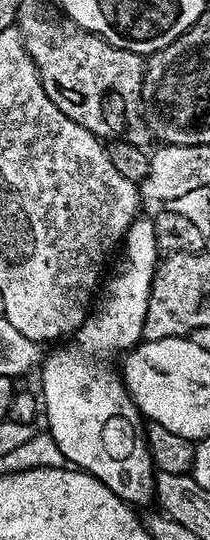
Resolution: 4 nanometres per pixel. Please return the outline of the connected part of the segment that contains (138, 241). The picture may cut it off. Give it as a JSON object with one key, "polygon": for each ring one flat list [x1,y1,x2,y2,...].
{"polygon":[[137,218,129,226,126,236,123,237,121,253,123,261,115,268,115,273,106,277,97,299,94,301,93,310,88,312,87,320,81,325,77,333,79,344,72,348,63,348,51,357,44,359,41,364,43,373,39,380,43,383,43,396,41,392,41,408,47,412,46,431,49,432,60,447,66,463,88,472,97,478,113,494,117,494,125,503,132,506,152,503,155,496,155,478,157,469,149,454,149,446,145,435,145,420,139,408,131,401,127,392,127,385,111,368,106,368,99,361,99,356,115,356,126,353,143,340,143,327,145,326,145,310,149,306,149,290,153,282,155,266,161,259,161,253,155,237,154,219]]}

